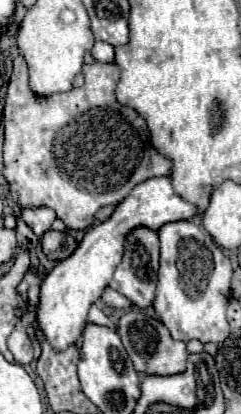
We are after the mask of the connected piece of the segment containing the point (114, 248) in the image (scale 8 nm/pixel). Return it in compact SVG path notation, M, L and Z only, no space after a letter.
M153 177L141 185L137 185L129 197L117 205L115 213L91 227L75 253L67 257L65 261L57 263L55 269L45 275L41 283L41 293L39 293L39 305L37 305L37 323L39 329L43 331L45 339L51 343L55 351L65 351L69 345L75 345L77 339L81 337L85 323L87 323L87 313L93 301L97 301L103 293L103 289L109 285L115 267L121 263L123 257L123 243L125 237L131 229L145 225L149 229L159 229L161 225L169 221L179 221L199 215L195 205L183 201L179 195L175 195L171 179L169 177Z

